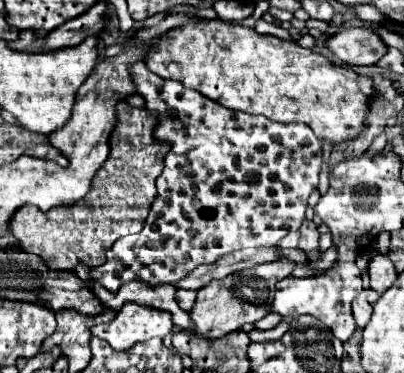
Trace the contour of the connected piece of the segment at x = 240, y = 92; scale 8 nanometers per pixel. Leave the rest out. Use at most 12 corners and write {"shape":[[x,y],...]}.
{"shape":[[221,20],[147,68],[331,144],[367,128],[369,76]]}

